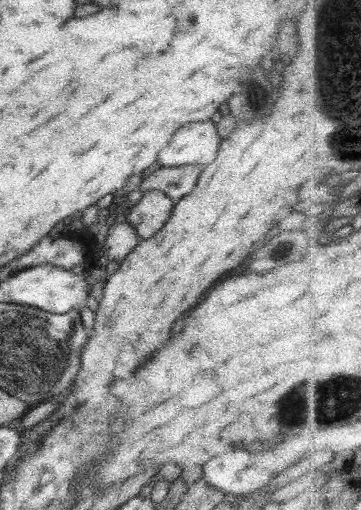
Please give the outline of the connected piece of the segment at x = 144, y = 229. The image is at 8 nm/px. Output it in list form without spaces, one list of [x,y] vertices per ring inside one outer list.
[[[150,190],[142,193],[138,203],[129,207],[126,223],[140,240],[149,240],[167,222],[173,205],[172,200],[162,192]]]

